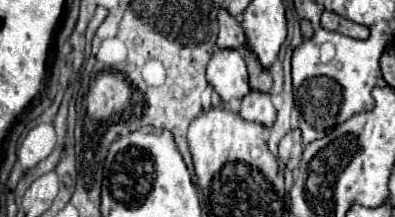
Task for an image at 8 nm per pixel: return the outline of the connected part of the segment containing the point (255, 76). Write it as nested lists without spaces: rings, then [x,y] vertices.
[[[244,48],[244,58],[246,58],[246,64],[248,64],[250,90],[268,94],[270,88],[272,88],[272,76],[268,74],[266,68],[260,68],[260,64],[256,64],[256,56],[252,56],[252,52],[248,52],[248,48]]]

